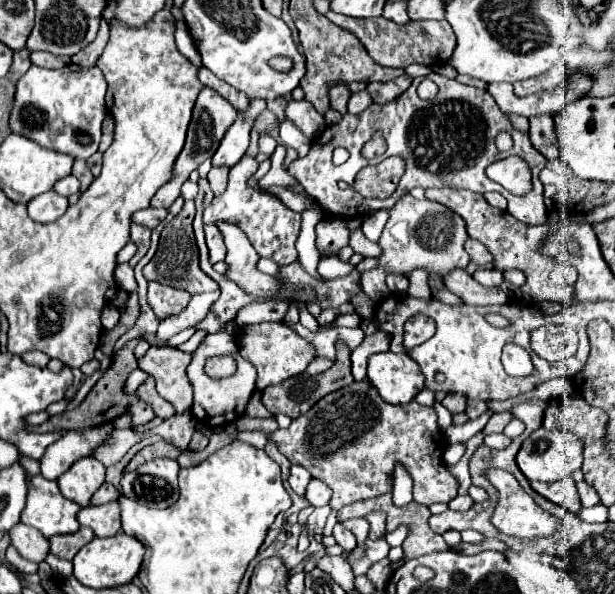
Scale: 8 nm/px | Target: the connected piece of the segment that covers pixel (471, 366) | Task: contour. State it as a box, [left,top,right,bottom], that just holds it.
[378,296,590,400]

